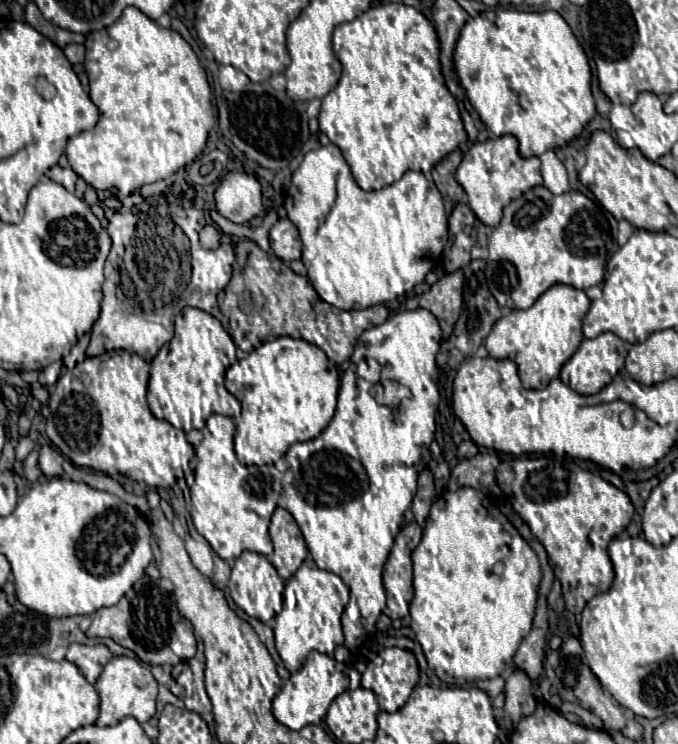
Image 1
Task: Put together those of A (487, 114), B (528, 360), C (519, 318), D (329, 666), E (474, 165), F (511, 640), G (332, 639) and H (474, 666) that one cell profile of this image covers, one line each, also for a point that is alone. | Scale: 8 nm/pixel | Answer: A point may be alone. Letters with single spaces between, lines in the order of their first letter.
A
B C
D
E
F H
G

